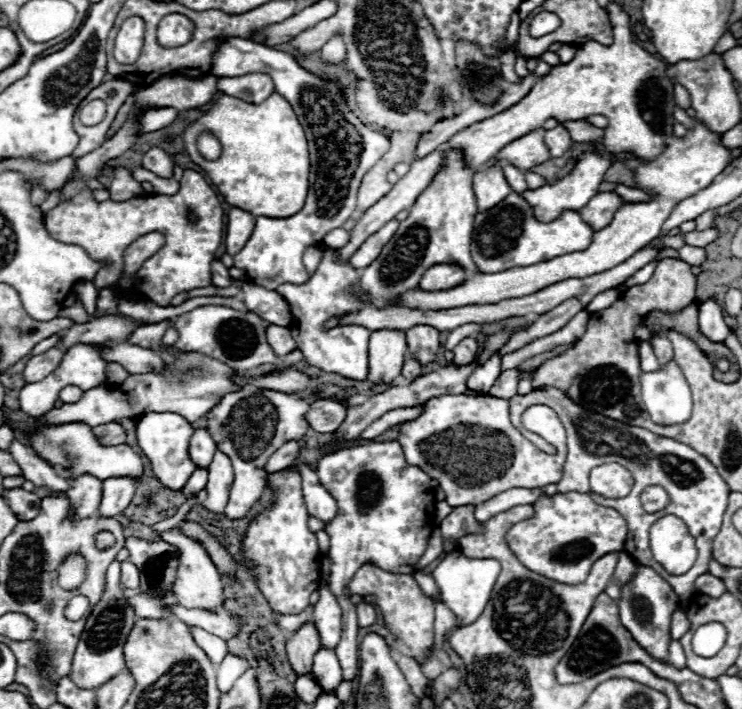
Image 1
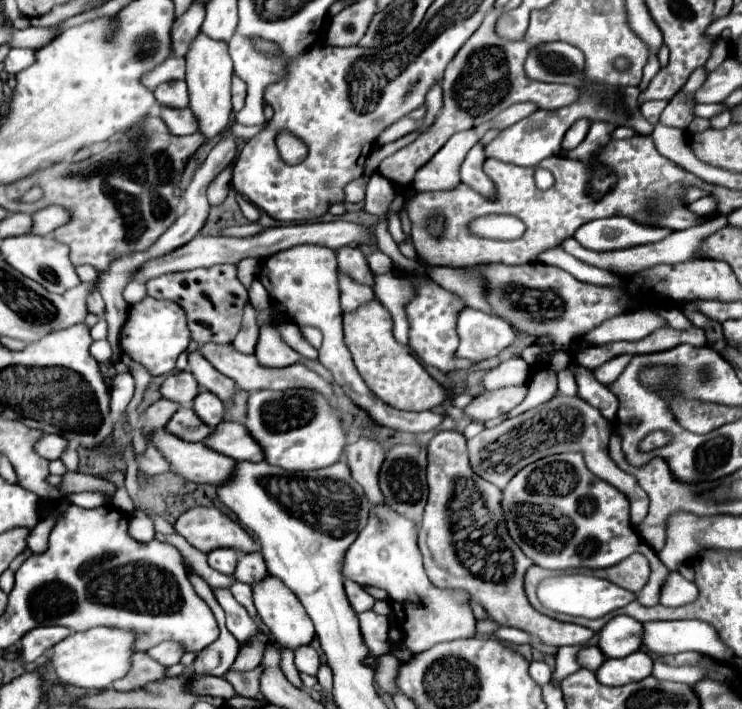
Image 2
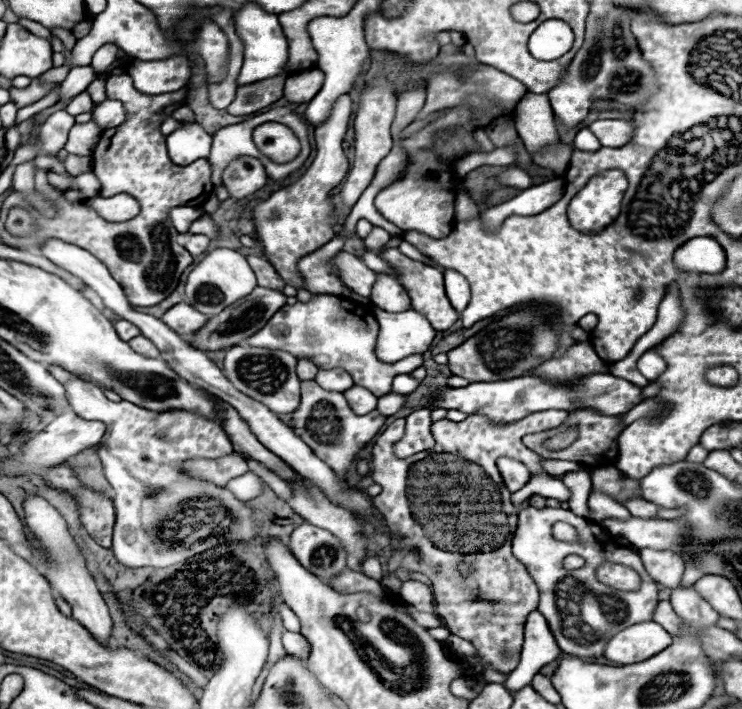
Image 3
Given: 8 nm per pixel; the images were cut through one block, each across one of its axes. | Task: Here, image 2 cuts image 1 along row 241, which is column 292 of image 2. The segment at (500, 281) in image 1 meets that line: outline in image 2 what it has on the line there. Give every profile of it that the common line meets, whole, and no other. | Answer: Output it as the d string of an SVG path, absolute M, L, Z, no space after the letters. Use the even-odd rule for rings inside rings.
M268 576L262 584L252 586L252 592L254 592L254 606L258 610L258 616L268 626L270 636L274 638L274 642L280 648L286 648L286 650L294 652L300 646L308 646L312 642L314 624L310 620L310 616L306 614L302 602L296 598L296 594L288 586L284 586L278 578Z

